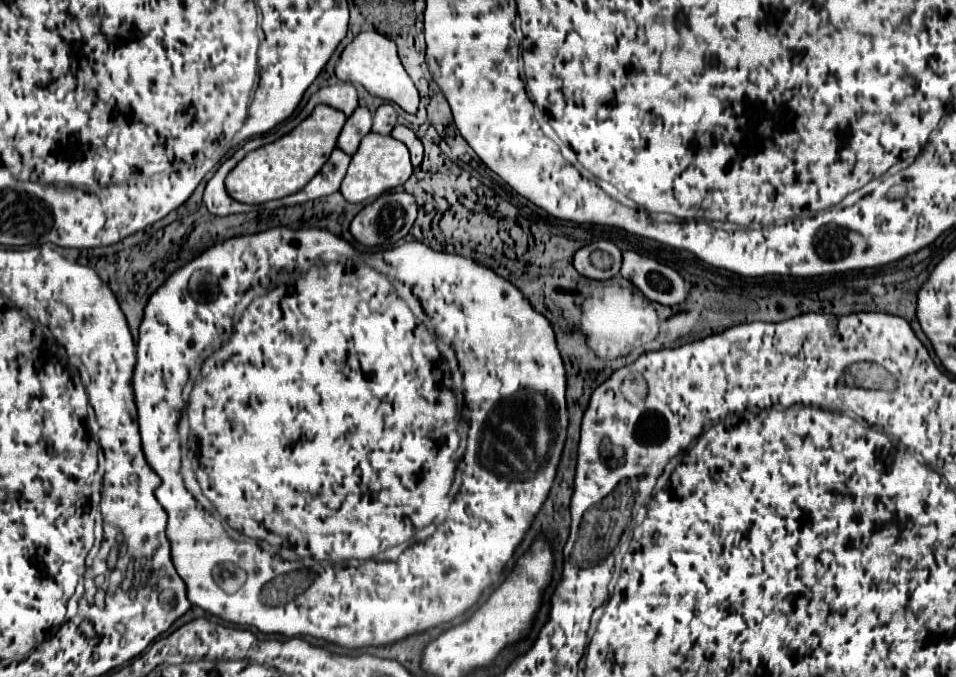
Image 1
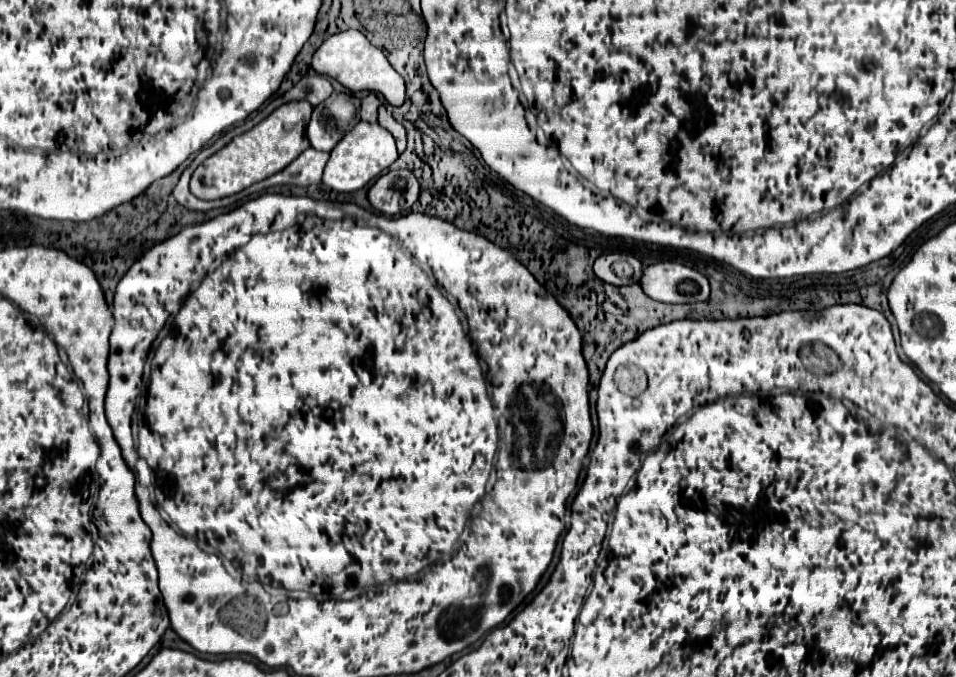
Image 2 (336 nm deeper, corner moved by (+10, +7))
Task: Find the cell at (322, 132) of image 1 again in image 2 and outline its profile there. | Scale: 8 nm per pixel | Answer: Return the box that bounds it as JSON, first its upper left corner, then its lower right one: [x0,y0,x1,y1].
[190,101,312,199]

